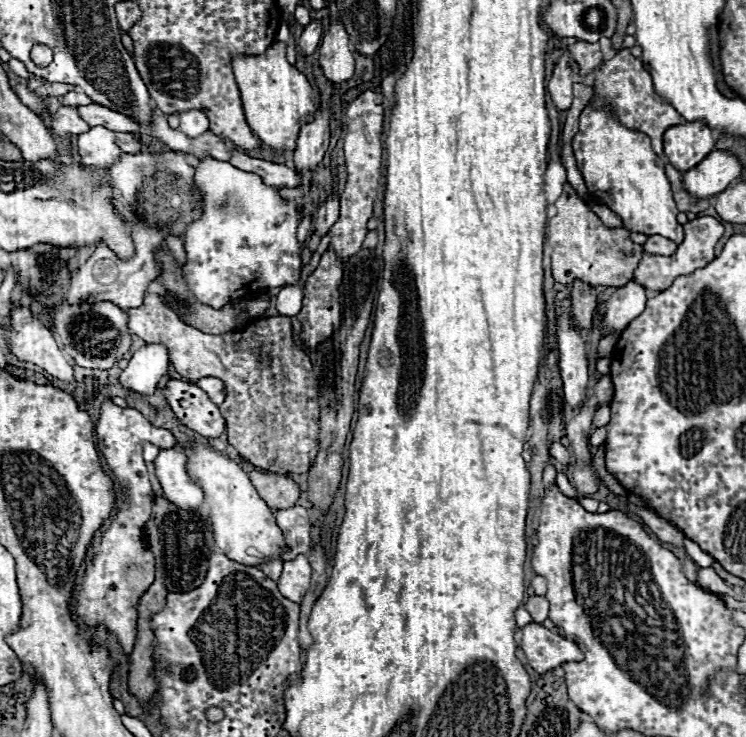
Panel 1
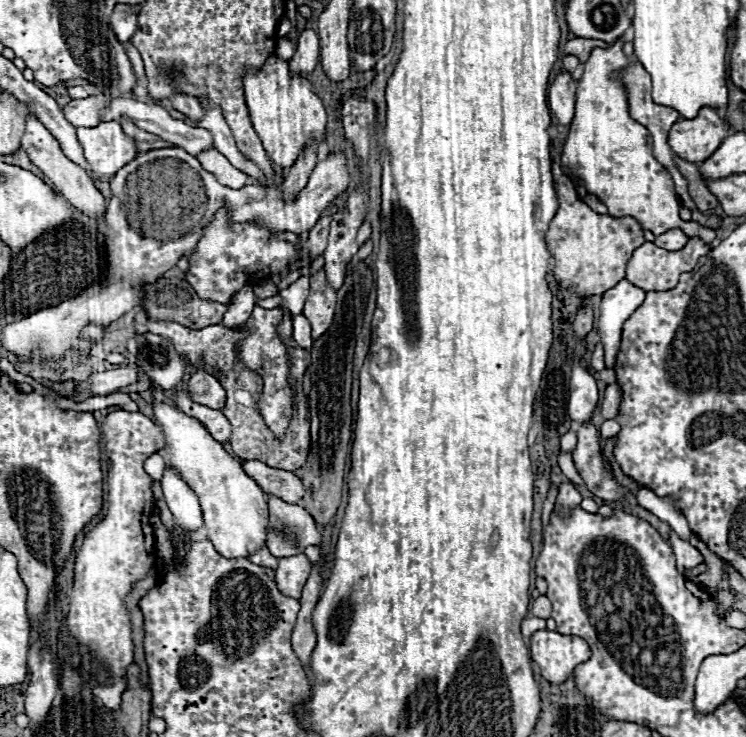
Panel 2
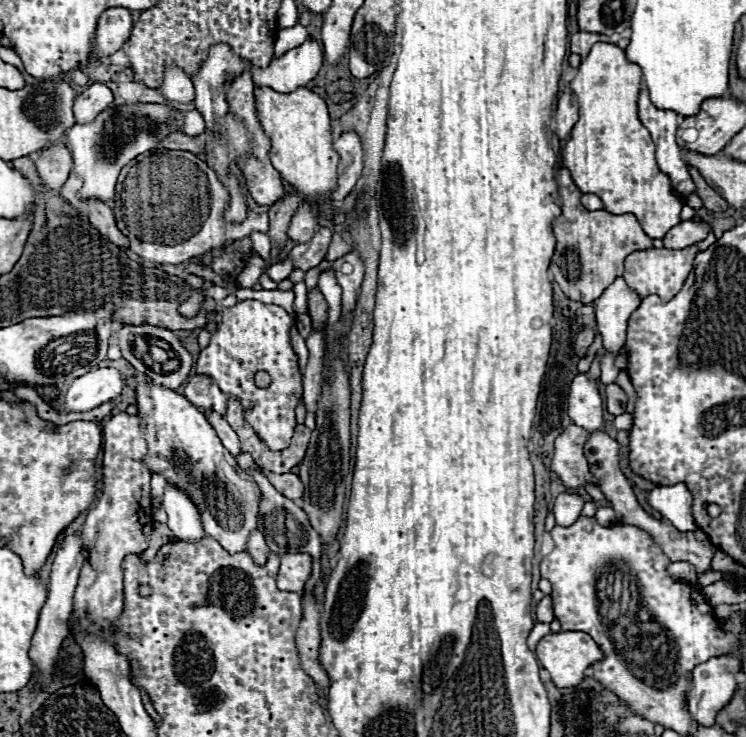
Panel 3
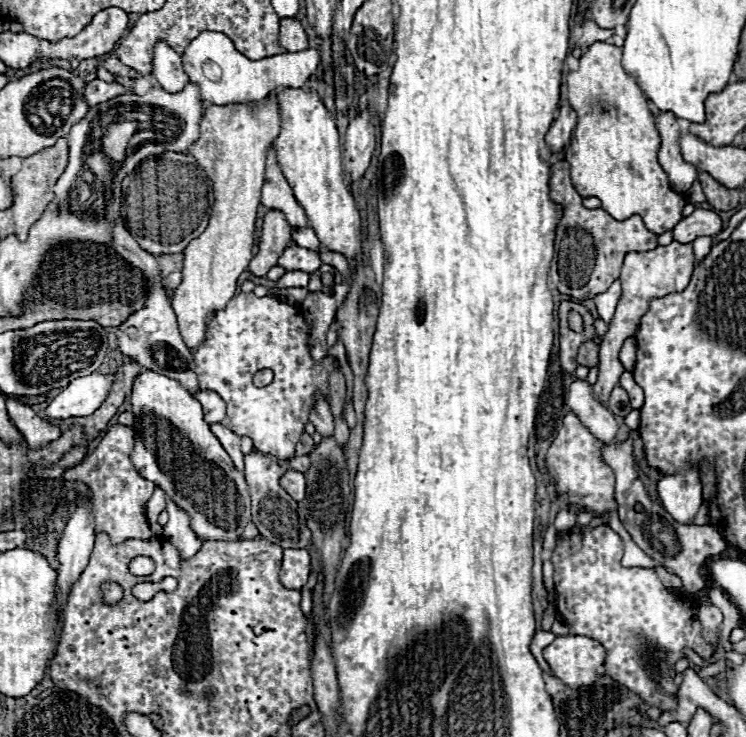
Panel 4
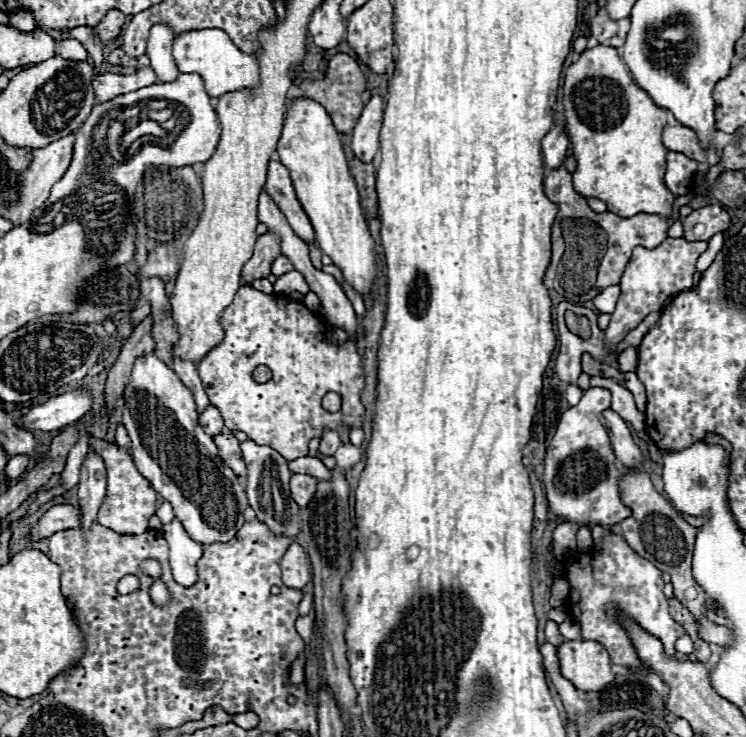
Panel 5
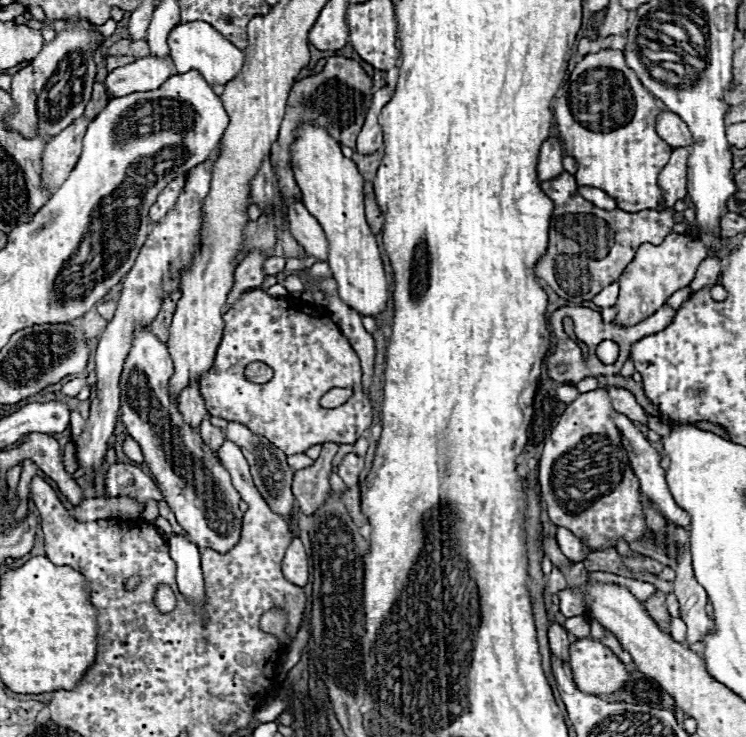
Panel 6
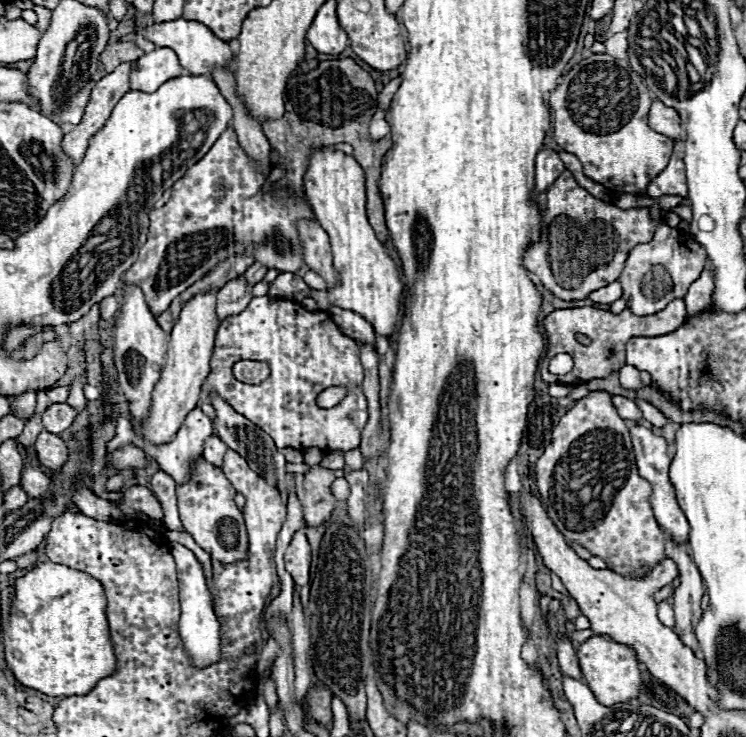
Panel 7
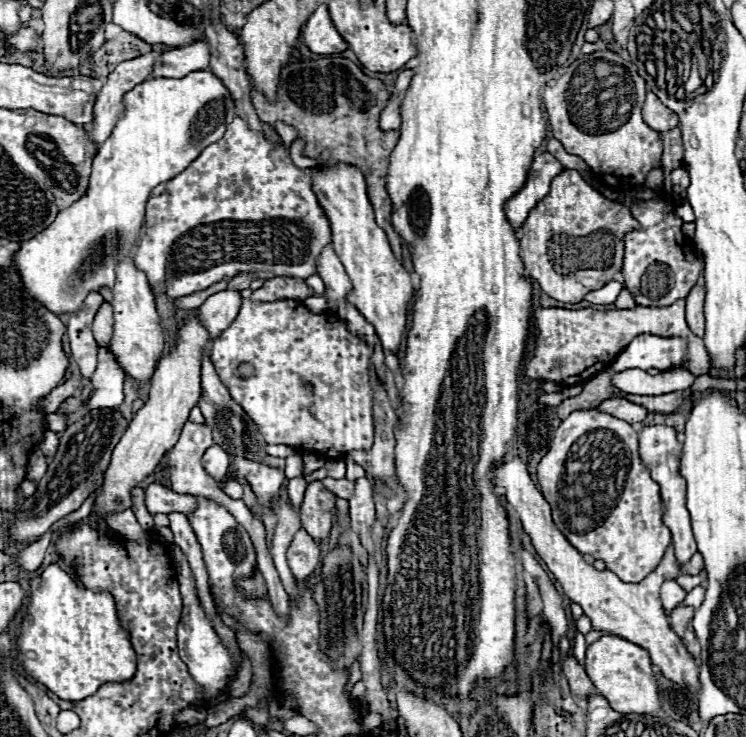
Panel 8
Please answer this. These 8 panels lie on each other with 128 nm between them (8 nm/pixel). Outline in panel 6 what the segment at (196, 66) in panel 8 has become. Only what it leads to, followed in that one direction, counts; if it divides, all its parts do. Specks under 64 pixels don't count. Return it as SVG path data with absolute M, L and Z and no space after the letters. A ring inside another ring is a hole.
M170 56L138 58L108 74L104 86L118 98L130 92L150 92L160 88L172 76L174 64Z

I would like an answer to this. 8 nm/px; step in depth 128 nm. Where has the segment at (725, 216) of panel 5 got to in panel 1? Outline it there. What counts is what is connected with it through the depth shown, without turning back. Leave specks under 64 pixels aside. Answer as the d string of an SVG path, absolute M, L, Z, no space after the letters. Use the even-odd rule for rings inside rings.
M648 236L648 240L644 242L644 250L650 254L662 254L662 256L670 256L670 252L674 252L674 248L678 248L676 242L664 238L664 236Z

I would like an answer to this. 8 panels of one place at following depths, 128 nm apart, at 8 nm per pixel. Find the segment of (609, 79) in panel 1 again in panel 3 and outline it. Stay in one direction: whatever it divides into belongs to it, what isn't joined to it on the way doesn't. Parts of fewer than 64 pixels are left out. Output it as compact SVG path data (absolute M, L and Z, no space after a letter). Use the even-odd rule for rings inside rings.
M642 82L640 100L638 100L638 116L642 124L650 130L652 140L656 142L656 160L664 174L668 174L672 186L688 196L694 192L694 182L688 174L688 164L682 160L682 150L676 144L678 130L678 114L656 108L648 98L648 88Z

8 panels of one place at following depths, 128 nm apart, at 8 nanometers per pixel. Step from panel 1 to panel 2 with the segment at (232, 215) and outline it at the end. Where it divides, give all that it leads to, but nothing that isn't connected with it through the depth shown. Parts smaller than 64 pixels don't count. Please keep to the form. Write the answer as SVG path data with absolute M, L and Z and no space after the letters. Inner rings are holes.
M218 212L214 220L204 228L204 236L198 240L198 248L190 256L190 272L186 274L188 284L204 300L230 304L232 296L244 284L248 284L246 280L250 280L250 272L252 278L260 274L260 280L268 276L284 276L286 268L294 260L294 246L290 242L278 240L276 236L278 232L258 228L256 224L228 226L228 212Z

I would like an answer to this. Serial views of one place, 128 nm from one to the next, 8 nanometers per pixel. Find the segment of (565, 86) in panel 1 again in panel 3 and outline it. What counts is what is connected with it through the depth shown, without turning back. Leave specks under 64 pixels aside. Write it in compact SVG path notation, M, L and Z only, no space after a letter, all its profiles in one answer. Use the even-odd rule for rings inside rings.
M568 88L558 98L554 118L556 118L556 136L564 140L572 132L574 124L578 122L578 102L576 102L576 96Z

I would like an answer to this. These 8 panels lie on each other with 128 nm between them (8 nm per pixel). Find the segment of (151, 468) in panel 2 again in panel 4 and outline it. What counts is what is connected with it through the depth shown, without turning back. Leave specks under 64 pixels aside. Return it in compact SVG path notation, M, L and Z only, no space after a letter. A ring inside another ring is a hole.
M156 488L154 494L152 494L152 498L150 498L150 502L148 502L148 508L146 508L148 510L148 522L156 522L158 514L164 508L166 508L166 494L160 488Z

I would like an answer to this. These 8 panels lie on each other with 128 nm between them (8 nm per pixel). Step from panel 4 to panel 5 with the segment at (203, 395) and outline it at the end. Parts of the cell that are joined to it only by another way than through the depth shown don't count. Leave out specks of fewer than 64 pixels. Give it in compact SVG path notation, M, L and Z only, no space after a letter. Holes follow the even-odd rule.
M208 406L202 414L200 414L200 424L202 424L202 428L204 428L204 432L208 434L208 436L218 436L218 432L222 432L222 428L224 428L224 422L222 422L222 416L220 416L220 412L214 408L214 406Z

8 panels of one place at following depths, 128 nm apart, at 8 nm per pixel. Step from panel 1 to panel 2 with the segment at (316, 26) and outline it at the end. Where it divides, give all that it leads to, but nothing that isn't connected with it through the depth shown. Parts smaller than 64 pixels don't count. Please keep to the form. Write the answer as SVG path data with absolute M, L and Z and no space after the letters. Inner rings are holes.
M302 30L302 34L298 36L298 46L294 56L288 60L290 66L290 74L298 74L298 76L306 76L310 74L320 58L320 44L318 44L318 36L314 30Z

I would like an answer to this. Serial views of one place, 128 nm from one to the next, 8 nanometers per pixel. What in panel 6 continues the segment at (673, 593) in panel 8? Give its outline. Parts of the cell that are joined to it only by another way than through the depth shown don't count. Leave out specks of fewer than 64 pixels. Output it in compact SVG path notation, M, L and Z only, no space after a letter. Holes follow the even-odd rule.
M670 618L670 634L676 642L686 640L686 624L680 618Z

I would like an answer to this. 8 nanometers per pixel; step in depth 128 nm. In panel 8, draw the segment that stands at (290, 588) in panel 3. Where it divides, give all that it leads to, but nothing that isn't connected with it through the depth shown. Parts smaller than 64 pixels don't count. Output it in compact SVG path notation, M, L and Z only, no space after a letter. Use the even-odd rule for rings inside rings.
M298 530L288 548L288 564L292 568L294 578L304 580L314 572L318 562L320 562L318 544L312 540L312 536L306 534L306 530Z

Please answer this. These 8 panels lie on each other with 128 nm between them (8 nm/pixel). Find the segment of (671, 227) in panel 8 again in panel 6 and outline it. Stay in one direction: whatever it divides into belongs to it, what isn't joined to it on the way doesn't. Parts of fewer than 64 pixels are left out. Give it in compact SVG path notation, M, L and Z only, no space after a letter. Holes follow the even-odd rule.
M670 232L664 238L664 242L658 246L642 244L636 250L634 260L626 266L626 270L618 278L620 296L616 302L616 308L618 308L616 322L622 326L632 326L632 324L644 320L646 316L652 316L658 308L662 308L666 304L666 300L676 290L682 290L692 282L696 268L704 258L708 258L708 246L702 240L688 236L688 234Z

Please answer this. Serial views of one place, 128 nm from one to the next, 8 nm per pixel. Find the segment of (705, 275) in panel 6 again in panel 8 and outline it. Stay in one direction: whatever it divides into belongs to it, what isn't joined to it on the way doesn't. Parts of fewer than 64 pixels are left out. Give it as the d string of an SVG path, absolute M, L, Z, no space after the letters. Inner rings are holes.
M700 286L686 296L686 320L696 336L704 336L704 290Z

